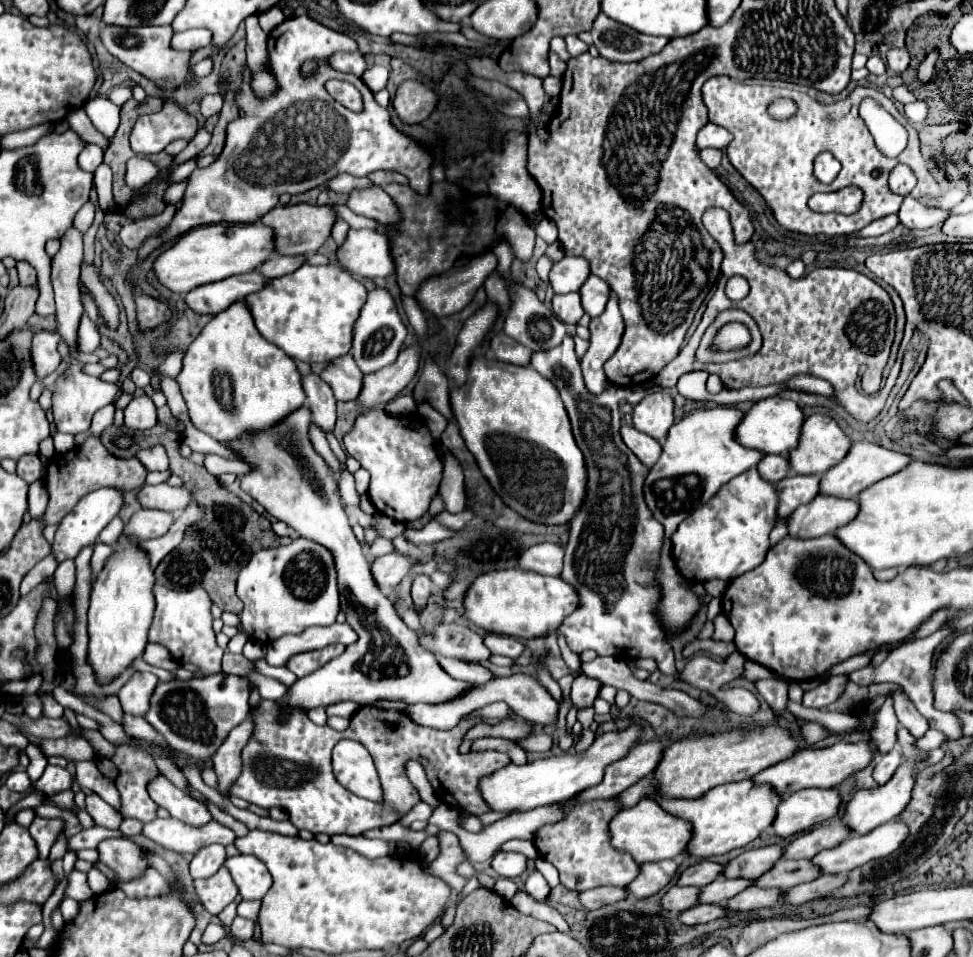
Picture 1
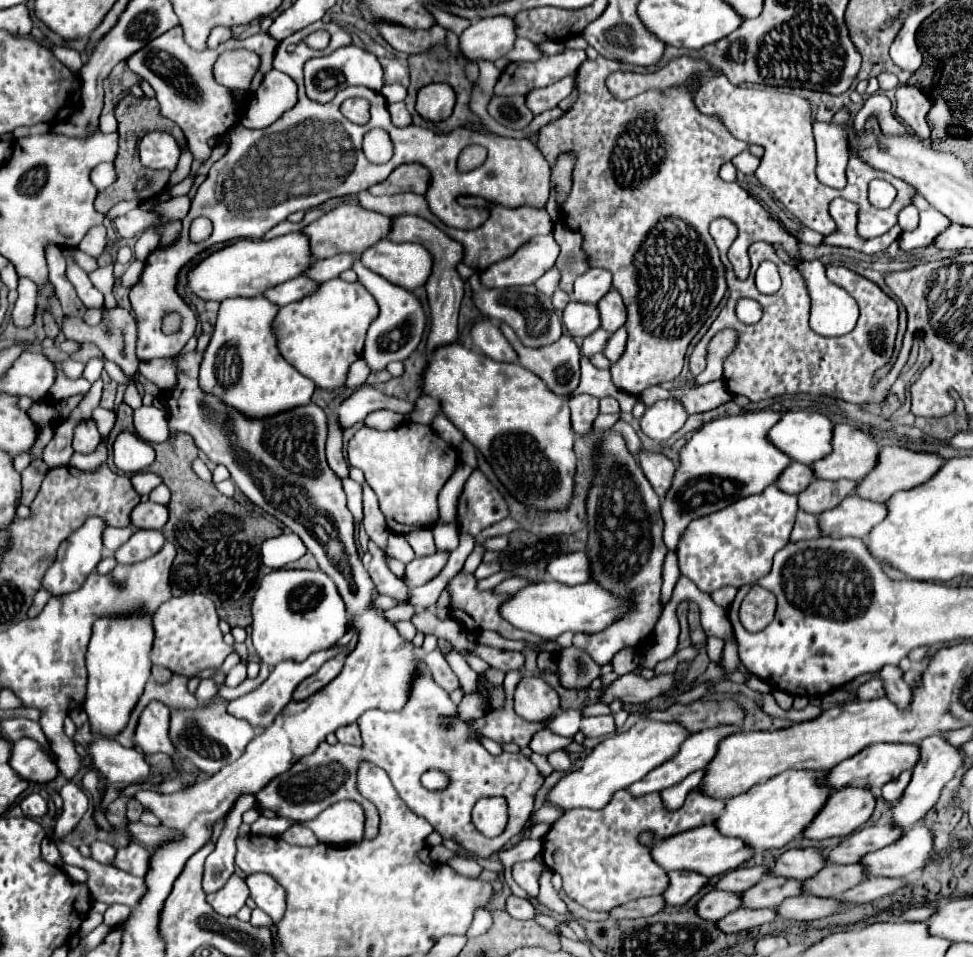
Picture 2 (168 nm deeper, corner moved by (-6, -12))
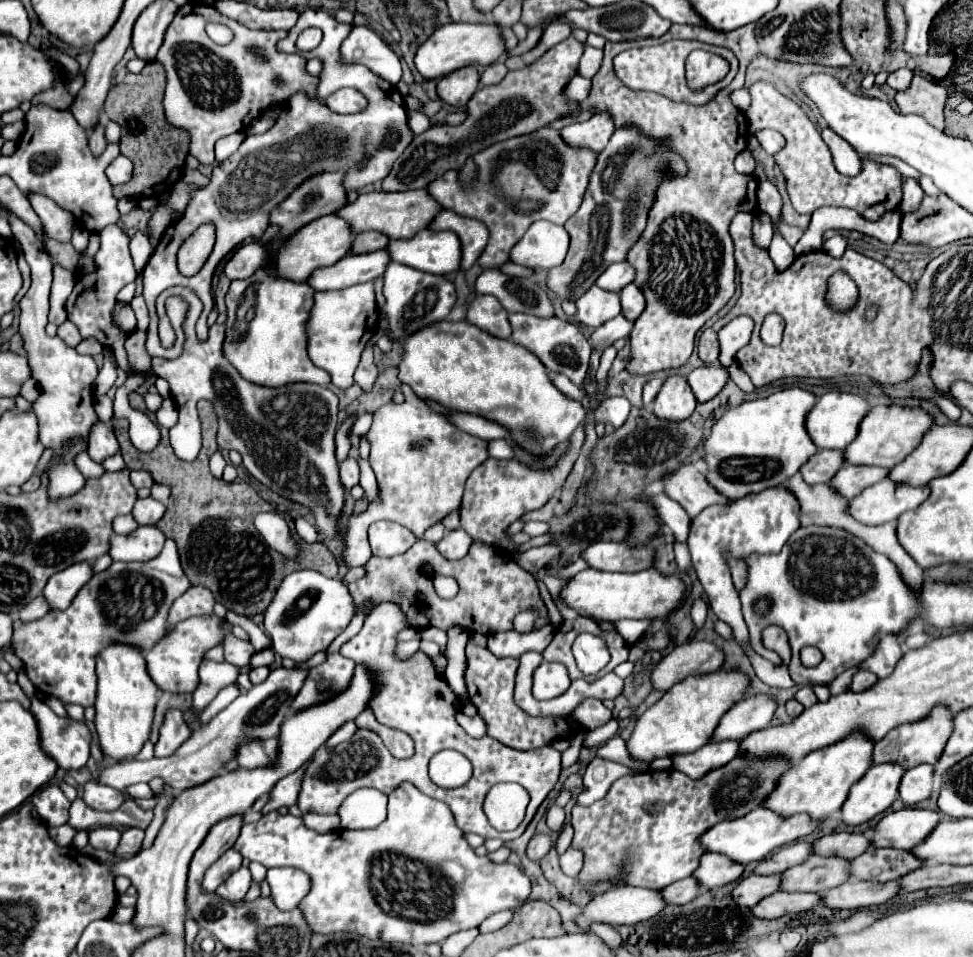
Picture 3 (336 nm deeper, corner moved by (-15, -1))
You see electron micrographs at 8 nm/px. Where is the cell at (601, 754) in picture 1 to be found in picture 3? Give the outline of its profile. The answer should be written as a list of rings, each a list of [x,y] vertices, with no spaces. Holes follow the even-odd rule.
[[[721,669],[703,675],[689,675],[673,685],[651,709],[647,709],[635,723],[635,731],[627,739],[627,749],[637,761],[653,761],[667,755],[683,755],[697,751],[709,743],[721,715],[737,705],[749,689],[749,675],[741,669]]]

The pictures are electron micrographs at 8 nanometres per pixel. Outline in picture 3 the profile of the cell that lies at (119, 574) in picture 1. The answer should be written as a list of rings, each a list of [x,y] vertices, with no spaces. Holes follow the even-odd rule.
[[[111,645],[97,657],[97,677],[95,729],[99,735],[99,747],[103,755],[113,761],[133,759],[143,749],[143,743],[149,741],[159,687],[151,683],[141,651],[127,645]]]

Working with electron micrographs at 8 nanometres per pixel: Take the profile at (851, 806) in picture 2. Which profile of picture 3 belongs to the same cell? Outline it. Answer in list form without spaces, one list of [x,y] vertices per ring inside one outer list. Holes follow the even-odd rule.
[[[897,763],[873,765],[861,781],[857,781],[843,805],[843,821],[859,825],[883,813],[897,799],[899,781],[905,769]]]

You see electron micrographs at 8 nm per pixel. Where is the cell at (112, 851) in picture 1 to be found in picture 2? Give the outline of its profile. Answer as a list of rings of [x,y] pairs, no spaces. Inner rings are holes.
[[[94,842],[92,846],[92,858],[100,864],[112,864],[114,856],[116,856],[116,848],[112,844],[106,842]]]

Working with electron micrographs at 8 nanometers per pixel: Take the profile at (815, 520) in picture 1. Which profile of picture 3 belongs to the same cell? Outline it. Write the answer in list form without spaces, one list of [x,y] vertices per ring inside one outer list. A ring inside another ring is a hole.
[[[883,479],[867,487],[861,495],[851,499],[849,511],[855,519],[881,525],[887,521],[897,521],[905,511],[919,507],[929,497],[929,487],[899,485],[891,479]]]

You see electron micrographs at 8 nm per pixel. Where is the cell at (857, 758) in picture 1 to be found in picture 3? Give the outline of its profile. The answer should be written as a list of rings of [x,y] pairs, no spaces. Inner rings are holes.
[[[939,703],[937,707],[933,707],[933,711],[925,719],[909,723],[909,725],[899,725],[887,737],[877,741],[875,751],[873,751],[873,761],[875,763],[899,763],[905,769],[911,769],[923,763],[935,765],[939,761],[939,755],[943,753],[947,739],[951,737],[951,727],[953,727],[953,715],[951,711],[947,711],[947,707]]]

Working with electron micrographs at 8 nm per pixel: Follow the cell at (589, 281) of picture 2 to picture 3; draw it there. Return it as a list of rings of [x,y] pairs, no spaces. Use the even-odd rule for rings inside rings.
[[[621,261],[621,263],[609,265],[605,273],[597,279],[597,285],[607,291],[621,291],[633,279],[635,279],[635,267],[631,267],[627,261]]]

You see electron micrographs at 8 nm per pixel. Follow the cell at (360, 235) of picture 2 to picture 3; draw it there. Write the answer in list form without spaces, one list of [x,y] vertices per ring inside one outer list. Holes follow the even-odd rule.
[[[425,189],[417,191],[405,191],[405,193],[363,193],[357,197],[355,203],[347,203],[341,211],[339,217],[343,217],[355,233],[363,231],[381,231],[391,239],[411,239],[411,235],[427,229],[431,225],[431,219],[441,211],[439,203],[427,195]]]

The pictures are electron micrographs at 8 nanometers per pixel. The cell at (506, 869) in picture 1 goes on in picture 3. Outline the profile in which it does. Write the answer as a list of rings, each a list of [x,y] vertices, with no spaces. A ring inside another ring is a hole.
[[[537,833],[531,837],[529,847],[527,847],[527,857],[533,861],[539,861],[541,857],[545,857],[549,853],[549,849],[553,847],[553,839],[547,833]]]

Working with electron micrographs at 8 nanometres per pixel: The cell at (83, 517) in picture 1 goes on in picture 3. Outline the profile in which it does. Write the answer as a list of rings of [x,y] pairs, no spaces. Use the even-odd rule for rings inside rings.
[[[77,563],[77,565],[67,567],[65,571],[55,573],[43,589],[43,597],[49,609],[57,609],[57,611],[67,609],[71,601],[75,599],[77,591],[89,579],[91,579],[91,563]]]

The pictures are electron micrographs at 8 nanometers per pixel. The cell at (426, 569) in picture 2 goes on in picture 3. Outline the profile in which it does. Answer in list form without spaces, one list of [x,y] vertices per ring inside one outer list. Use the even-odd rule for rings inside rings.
[[[455,529],[447,531],[447,535],[437,543],[437,549],[445,559],[461,559],[467,555],[471,543],[473,539],[463,529]]]

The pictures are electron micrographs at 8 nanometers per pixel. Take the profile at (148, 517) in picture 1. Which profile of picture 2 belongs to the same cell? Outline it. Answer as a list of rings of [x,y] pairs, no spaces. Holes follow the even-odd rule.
[[[136,530],[126,544],[122,544],[114,558],[118,564],[134,564],[140,562],[152,554],[156,554],[166,542],[166,536],[162,530]]]

